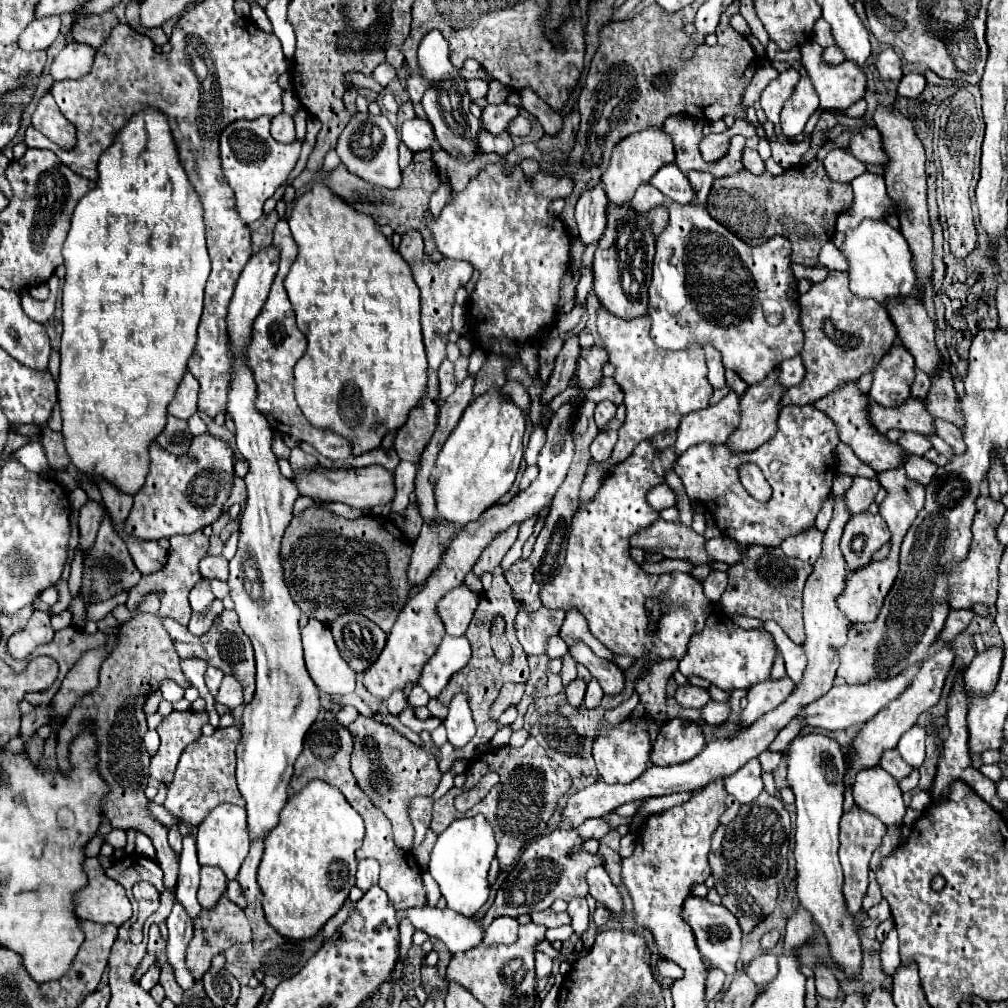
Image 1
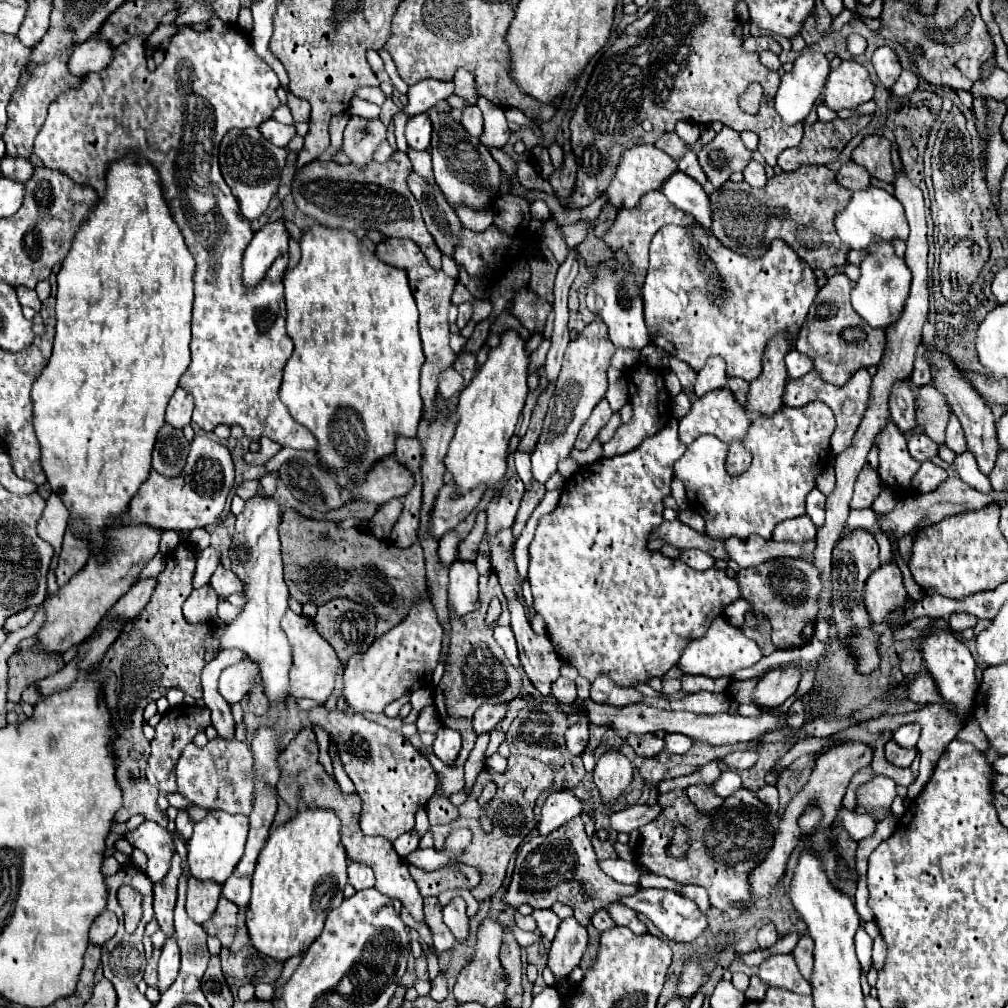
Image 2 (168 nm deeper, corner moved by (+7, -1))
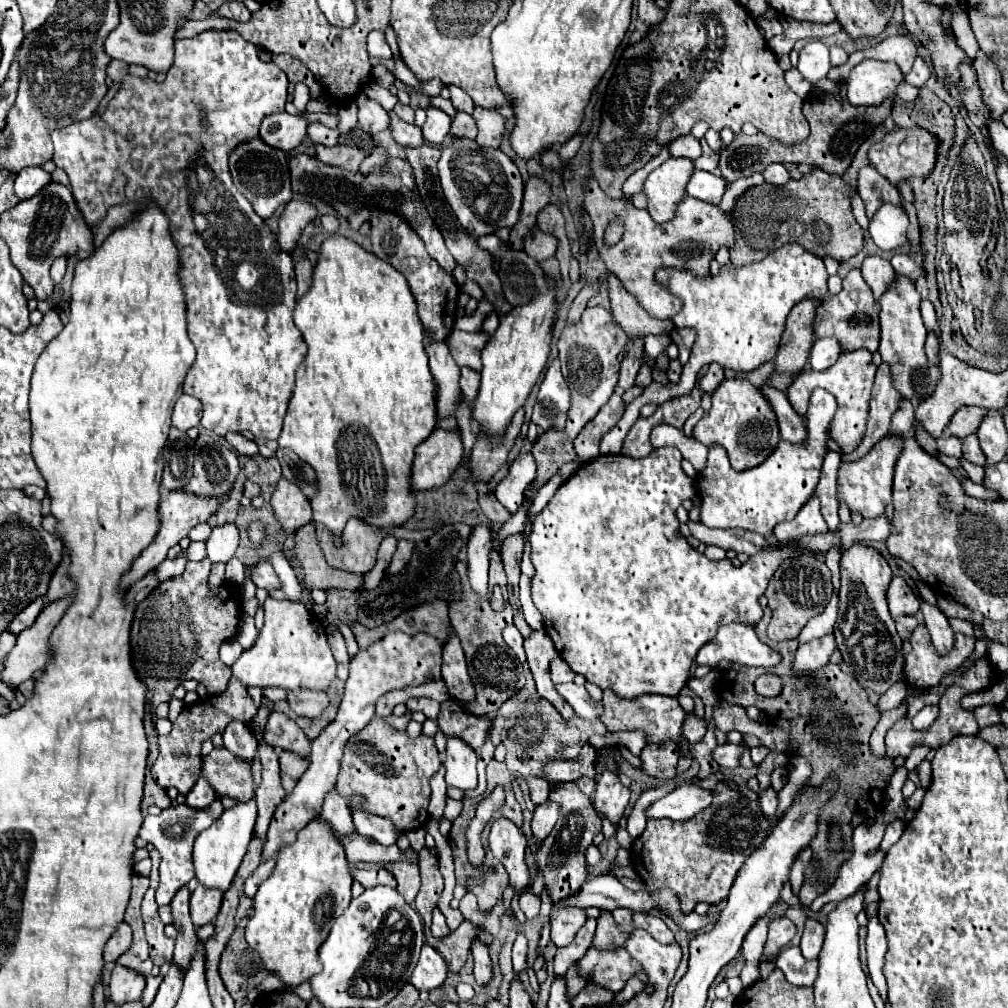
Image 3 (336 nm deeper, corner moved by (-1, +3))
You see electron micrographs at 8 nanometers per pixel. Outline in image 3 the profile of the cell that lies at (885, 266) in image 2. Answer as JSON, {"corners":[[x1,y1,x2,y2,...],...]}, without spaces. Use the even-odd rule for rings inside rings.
{"corners":[[896,273,894,281,888,285,888,289,876,299,880,305,879,324,882,327,880,331,880,349,878,353,882,355,882,361,892,367,894,375,894,387,906,397,912,399,918,395,920,399,928,397,940,377,938,365,928,365,926,355,924,355,924,341,926,341,926,327,920,317,920,293,916,289,916,283,906,277]]}

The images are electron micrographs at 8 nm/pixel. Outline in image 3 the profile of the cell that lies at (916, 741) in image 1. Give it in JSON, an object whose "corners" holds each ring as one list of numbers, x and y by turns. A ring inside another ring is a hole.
{"corners":[[926,705,926,707,912,719,912,725,914,725,918,731,924,731,924,729,928,729,928,727,934,723,936,715,938,715,938,707,936,707,936,705]]}

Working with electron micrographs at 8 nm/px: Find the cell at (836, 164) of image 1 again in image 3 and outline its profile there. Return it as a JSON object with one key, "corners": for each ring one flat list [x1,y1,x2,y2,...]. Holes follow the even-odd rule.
{"corners":[[866,165,858,171,858,195,866,203,866,215,872,217,882,203,902,203,898,189,882,177,872,165]]}

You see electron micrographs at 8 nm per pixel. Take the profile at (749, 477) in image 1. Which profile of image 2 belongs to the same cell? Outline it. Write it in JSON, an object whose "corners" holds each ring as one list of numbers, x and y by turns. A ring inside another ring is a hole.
{"corners":[[722,387,722,389,708,391,706,395,702,395,700,399,696,399,692,403,690,413,680,419,678,437,686,445,690,445,694,439,698,439,704,433,718,437,720,441,724,441,728,445,728,455,726,455,728,473,738,475,738,473,744,473,750,467,750,461,752,461,752,453,742,445,742,439,748,433,748,425,750,425,750,417,746,415,744,407,738,405,738,401,734,399,734,395,728,387]]}

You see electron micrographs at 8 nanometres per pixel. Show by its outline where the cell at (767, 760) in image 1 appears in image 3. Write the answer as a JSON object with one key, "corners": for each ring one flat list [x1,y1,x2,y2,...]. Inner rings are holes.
{"corners":[[718,745,712,751,714,761,720,767,728,767,728,769,736,769,740,765,740,753,742,753,742,745]]}

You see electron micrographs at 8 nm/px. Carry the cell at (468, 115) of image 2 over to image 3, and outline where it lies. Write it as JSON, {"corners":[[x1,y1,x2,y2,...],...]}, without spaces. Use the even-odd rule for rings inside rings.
{"corners":[[458,111,454,121,452,121,452,129,450,129,450,135,456,135,456,137,468,137,468,139,474,139,478,133,476,129,476,119,470,115,470,113,464,113,464,111]]}

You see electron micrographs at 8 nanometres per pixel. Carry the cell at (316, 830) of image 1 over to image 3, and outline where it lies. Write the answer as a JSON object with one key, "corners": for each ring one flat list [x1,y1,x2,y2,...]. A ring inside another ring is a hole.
{"corners":[[322,819,310,821,300,833,298,839,290,845,282,845,276,853,276,869,272,875,258,887,254,897,254,913,246,925,246,941,252,949,256,949,268,971,282,977,284,985,294,987,308,981,316,975,322,965,318,961,318,947,330,933,332,921,350,905,352,897,352,875,350,863,346,859,344,847,336,835,336,831]]}

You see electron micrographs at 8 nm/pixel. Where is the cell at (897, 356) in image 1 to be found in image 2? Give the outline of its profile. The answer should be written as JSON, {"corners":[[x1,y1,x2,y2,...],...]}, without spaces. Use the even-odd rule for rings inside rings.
{"corners":[[908,383,896,385,896,389,892,391,890,415,892,415,894,425,902,433,910,433,912,429,916,429,916,425,918,425,916,423,916,407,914,407,912,391,908,391]]}

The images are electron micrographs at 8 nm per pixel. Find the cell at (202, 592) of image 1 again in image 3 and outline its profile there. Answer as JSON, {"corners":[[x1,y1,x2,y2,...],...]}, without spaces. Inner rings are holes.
{"corners":[[234,523,214,527,210,539,206,541,208,559,212,563,228,563,234,557,236,547,238,547,238,529]]}

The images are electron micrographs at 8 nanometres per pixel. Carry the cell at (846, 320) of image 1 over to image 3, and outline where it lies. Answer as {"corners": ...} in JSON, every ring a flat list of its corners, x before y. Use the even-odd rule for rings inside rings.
{"corners":[[852,269,844,281,842,291,838,295,830,295,822,299,822,303,816,309,814,317,814,337,836,337,840,341,840,349,854,351,854,349,868,349,870,353,878,351,878,337,880,337,880,325,878,325,878,305,874,305,874,295,868,283,864,281,862,273,858,269]]}

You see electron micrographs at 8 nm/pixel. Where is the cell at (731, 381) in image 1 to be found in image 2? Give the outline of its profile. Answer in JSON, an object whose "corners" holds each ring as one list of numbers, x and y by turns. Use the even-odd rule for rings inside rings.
{"corners":[[728,379,728,387,734,393,736,401,742,407,746,407,746,401,748,401,748,383,744,379]]}

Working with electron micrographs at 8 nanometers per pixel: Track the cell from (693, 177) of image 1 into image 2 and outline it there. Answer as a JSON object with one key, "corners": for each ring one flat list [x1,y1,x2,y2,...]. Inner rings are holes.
{"corners":[[688,151,688,153,678,161,678,169,684,171,686,175,690,175,692,179,696,179,696,181,702,183,702,185,708,181,706,175,704,175,704,171,702,171,702,167,700,167,700,163,698,163,698,157,696,157,694,151]]}

